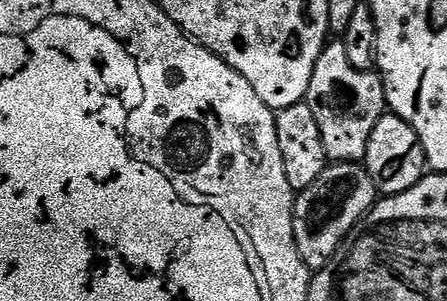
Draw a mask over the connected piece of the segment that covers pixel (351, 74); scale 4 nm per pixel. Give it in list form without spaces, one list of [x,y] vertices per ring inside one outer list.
[[[332,41],[314,65],[314,77],[310,77],[307,102],[314,121],[318,121],[318,133],[322,133],[322,145],[329,160],[334,163],[358,163],[366,157],[366,145],[370,145],[370,133],[374,125],[386,114],[388,98],[384,92],[384,80],[376,71],[354,69],[350,57],[346,57],[346,45]]]

